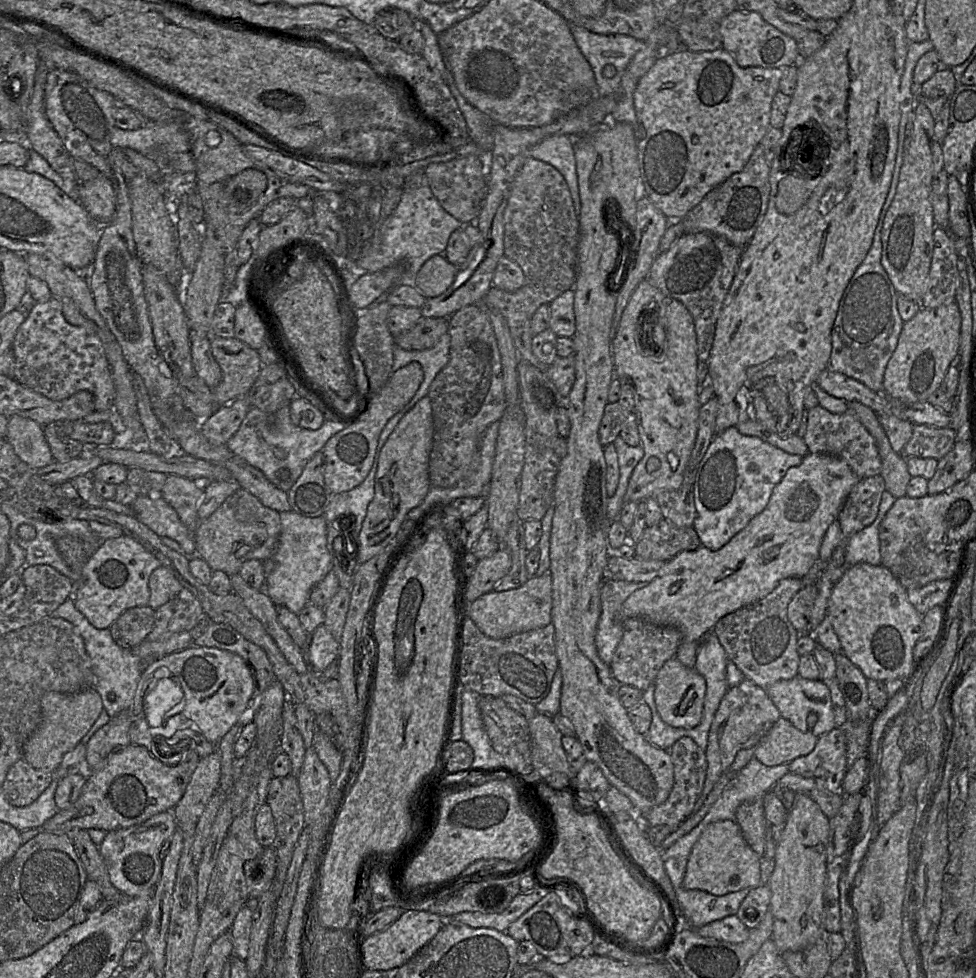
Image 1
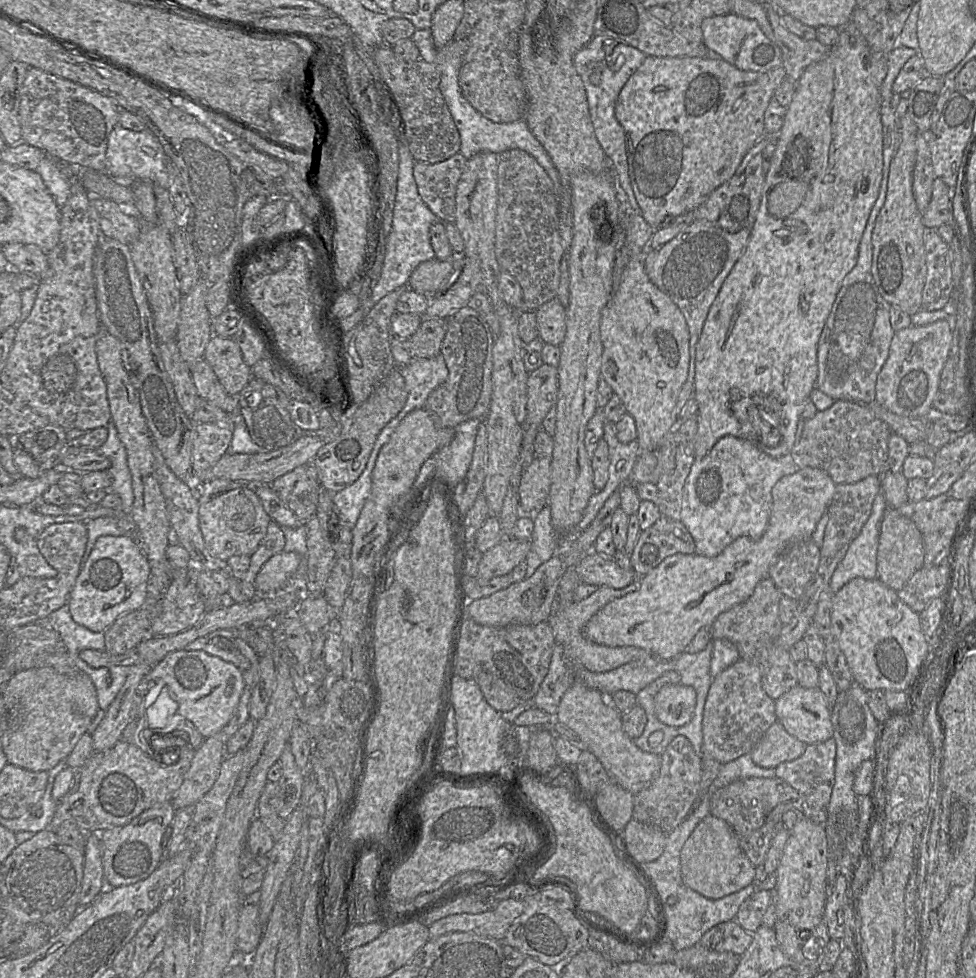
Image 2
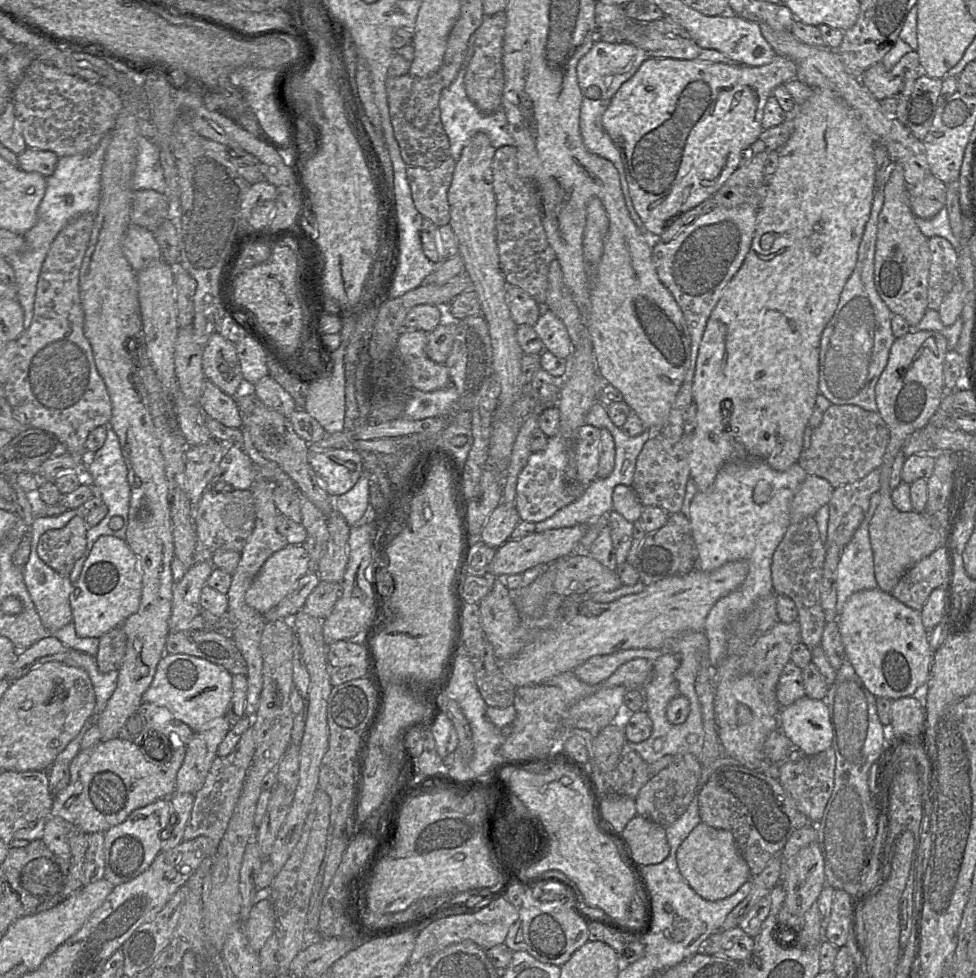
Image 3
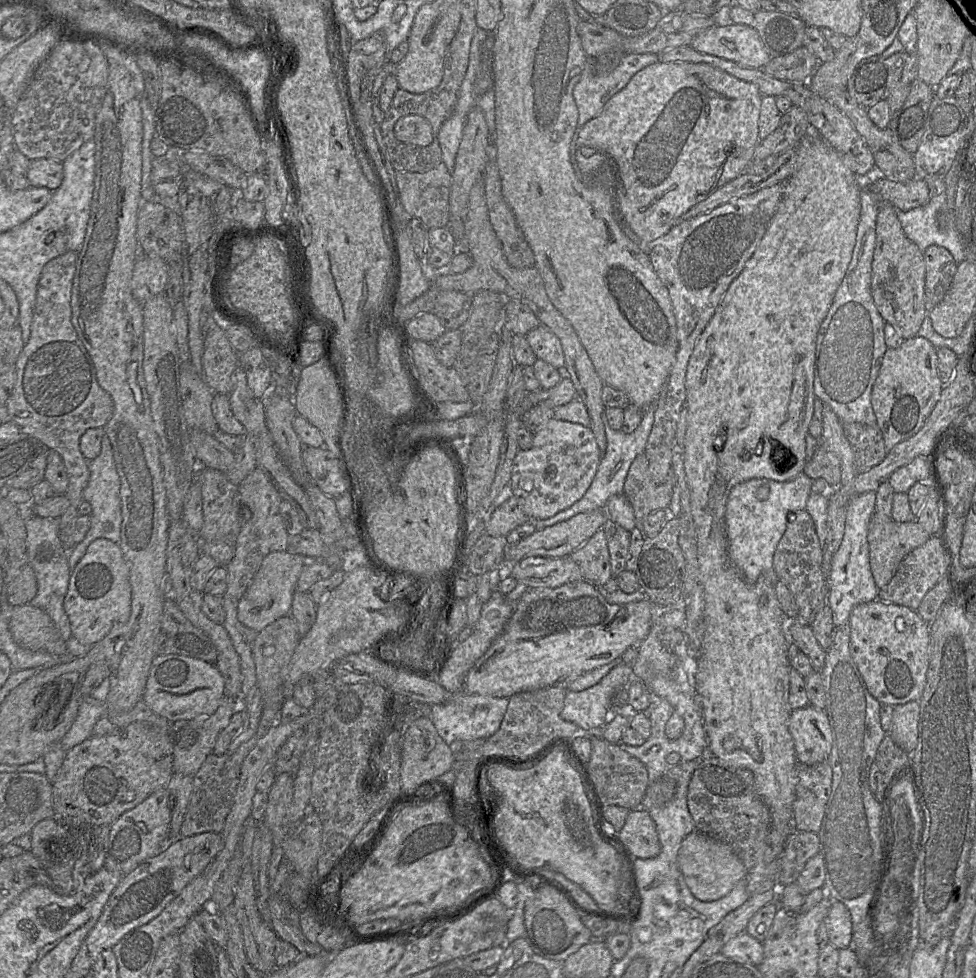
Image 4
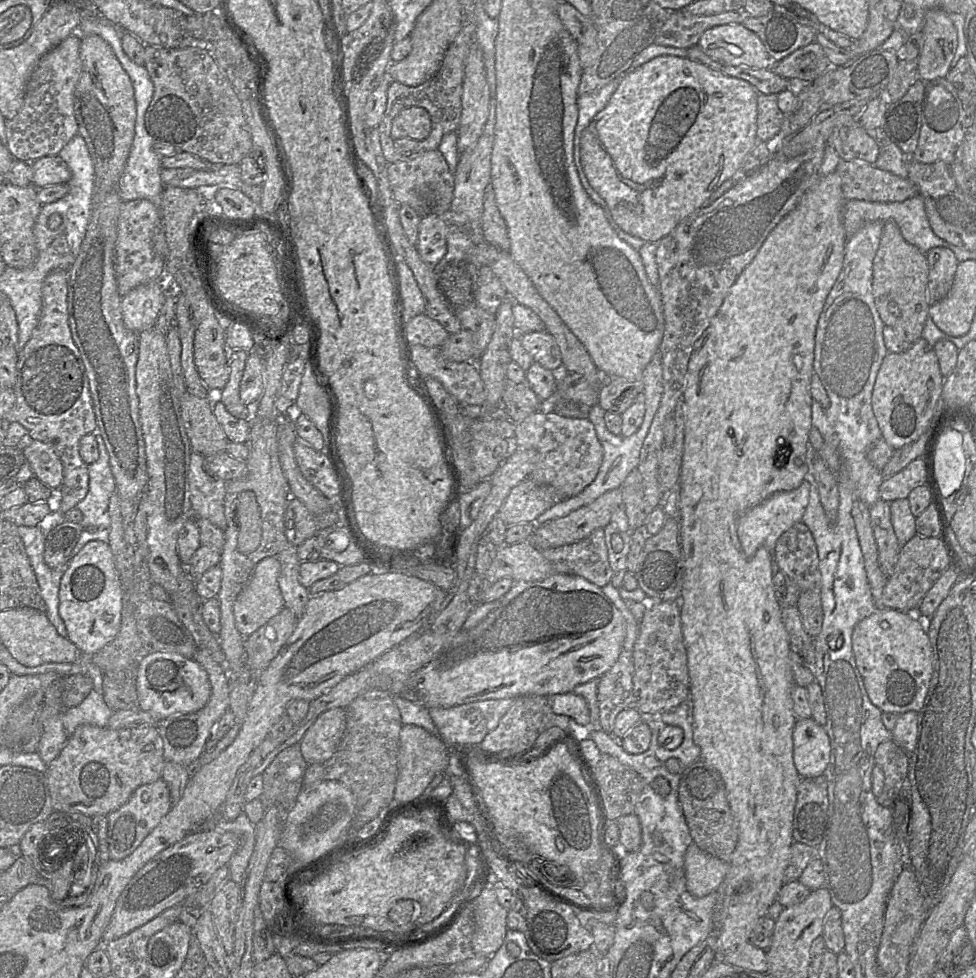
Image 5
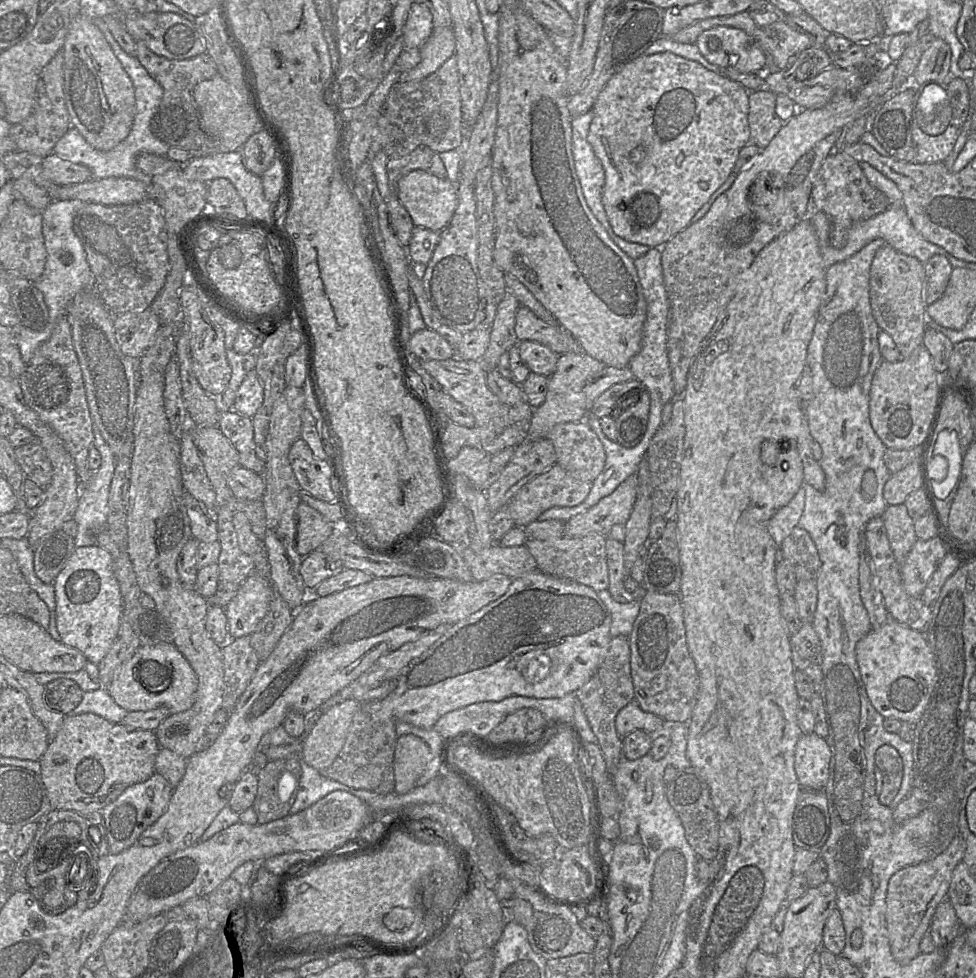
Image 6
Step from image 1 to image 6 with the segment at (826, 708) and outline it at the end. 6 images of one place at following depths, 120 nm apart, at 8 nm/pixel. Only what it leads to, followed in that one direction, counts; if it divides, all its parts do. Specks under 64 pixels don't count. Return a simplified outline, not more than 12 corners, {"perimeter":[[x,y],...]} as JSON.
{"perimeter":[[816,733],[801,735],[794,768],[803,789],[822,790],[831,751]]}

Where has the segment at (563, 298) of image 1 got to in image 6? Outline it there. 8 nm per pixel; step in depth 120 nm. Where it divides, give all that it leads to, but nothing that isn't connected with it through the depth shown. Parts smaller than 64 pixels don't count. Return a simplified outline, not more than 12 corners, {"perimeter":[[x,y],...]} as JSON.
{"perimeter":[[530,340],[519,341],[521,359],[531,372],[554,373],[559,355]]}

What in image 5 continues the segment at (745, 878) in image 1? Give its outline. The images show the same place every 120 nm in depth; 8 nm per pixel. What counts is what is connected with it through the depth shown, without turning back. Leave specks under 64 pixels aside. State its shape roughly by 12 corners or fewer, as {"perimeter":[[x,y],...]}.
{"perimeter":[[692,842],[684,856],[686,888],[703,898],[716,892],[729,862]]}

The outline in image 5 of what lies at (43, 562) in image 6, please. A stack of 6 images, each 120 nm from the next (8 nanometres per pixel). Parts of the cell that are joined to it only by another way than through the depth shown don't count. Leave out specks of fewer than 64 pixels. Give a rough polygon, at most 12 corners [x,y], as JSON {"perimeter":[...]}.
{"perimeter":[[64,520],[46,534],[44,561],[68,564],[81,524]]}

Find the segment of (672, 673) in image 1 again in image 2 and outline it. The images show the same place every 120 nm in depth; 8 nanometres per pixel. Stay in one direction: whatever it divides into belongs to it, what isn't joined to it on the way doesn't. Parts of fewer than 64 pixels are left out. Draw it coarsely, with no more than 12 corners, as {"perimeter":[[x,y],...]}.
{"perimeter":[[666,684],[655,696],[662,723],[679,727],[691,720],[693,687]]}

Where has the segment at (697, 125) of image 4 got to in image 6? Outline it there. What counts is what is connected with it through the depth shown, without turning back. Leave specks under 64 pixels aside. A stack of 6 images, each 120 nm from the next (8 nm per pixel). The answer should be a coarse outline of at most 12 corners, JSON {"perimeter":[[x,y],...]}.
{"perimeter":[[671,52],[609,79],[587,141],[617,236],[688,226],[750,143],[740,83]]}

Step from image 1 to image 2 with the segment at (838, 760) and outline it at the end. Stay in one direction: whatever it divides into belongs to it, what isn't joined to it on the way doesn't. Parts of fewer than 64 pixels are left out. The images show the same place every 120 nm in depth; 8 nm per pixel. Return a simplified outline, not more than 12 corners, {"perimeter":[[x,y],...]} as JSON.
{"perimeter":[[836,741],[806,746],[775,767],[816,809],[835,784]]}

